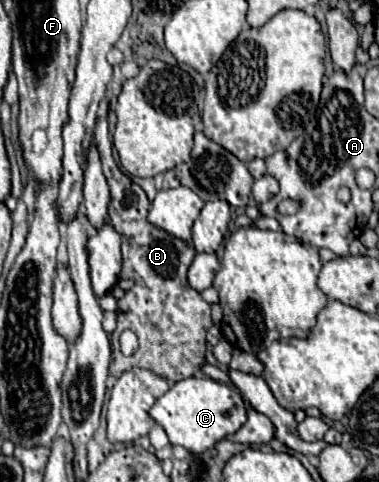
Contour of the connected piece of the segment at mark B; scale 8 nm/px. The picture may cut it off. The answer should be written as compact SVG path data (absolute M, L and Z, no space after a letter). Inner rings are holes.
M100 118L96 122L94 146L98 148L104 176L110 186L108 206L110 222L114 230L124 238L122 240L124 266L120 278L134 282L126 296L118 300L118 326L110 336L112 342L110 372L114 376L120 376L122 372L134 366L140 366L168 378L170 382L178 382L188 376L200 376L200 364L204 362L206 352L206 316L210 316L210 304L200 296L200 292L190 288L186 282L186 270L196 250L190 244L158 230L146 220L150 202L144 190L138 184L134 184L128 176L124 176L118 164L114 162L106 118ZM126 328L132 330L140 342L138 350L132 356L124 356L120 352L118 338Z

